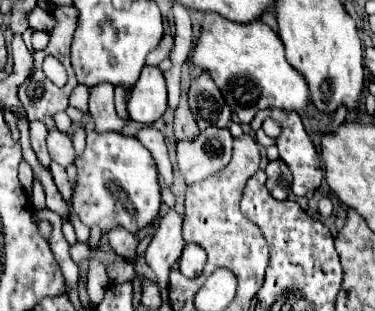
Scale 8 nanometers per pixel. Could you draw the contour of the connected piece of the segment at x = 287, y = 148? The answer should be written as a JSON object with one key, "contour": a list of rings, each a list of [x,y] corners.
{"contour":[[[265,108],[258,112],[254,119],[250,123],[250,127],[253,132],[256,132],[262,127],[262,123],[267,118],[273,118],[281,124],[281,134],[275,138],[275,146],[279,150],[279,156],[283,162],[287,162],[287,166],[291,168],[293,172],[293,184],[291,184],[291,192],[295,196],[305,196],[309,190],[317,190],[321,180],[323,180],[323,168],[321,168],[321,160],[319,160],[319,154],[317,150],[313,148],[309,136],[305,134],[305,128],[303,128],[303,122],[299,118],[297,112],[287,112],[287,110],[281,110],[281,108]]]}

